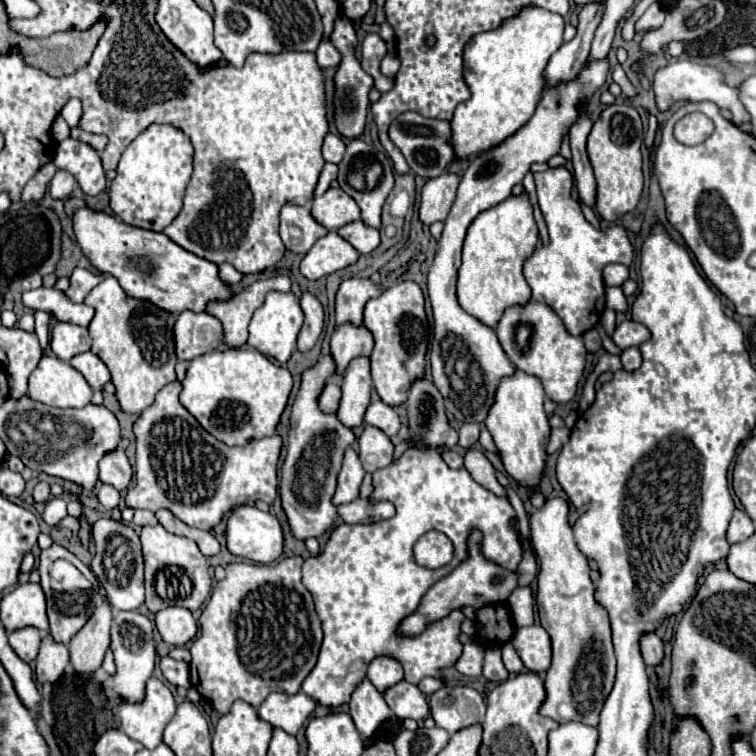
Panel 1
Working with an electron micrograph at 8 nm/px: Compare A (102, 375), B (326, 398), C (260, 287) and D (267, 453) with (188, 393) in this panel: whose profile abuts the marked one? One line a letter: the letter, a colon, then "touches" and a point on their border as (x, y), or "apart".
A: apart
B: apart
C: touches (236, 347)
D: touches (208, 431)

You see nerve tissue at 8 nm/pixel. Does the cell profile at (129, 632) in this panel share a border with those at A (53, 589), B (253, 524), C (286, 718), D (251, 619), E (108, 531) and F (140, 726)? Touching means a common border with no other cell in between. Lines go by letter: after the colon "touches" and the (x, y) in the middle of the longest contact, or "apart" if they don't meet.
A: apart
B: apart
C: apart
D: apart
E: touches (126, 610)
F: touches (144, 692)

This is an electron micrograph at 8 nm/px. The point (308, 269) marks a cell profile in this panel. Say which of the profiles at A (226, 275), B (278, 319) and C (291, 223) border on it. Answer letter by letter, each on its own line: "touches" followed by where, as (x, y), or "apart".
A: apart
B: apart
C: touches (314, 243)

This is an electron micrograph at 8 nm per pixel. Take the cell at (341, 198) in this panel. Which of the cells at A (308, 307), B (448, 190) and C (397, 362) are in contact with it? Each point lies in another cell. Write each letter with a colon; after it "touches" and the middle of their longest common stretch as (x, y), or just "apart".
A: apart
B: apart
C: apart

